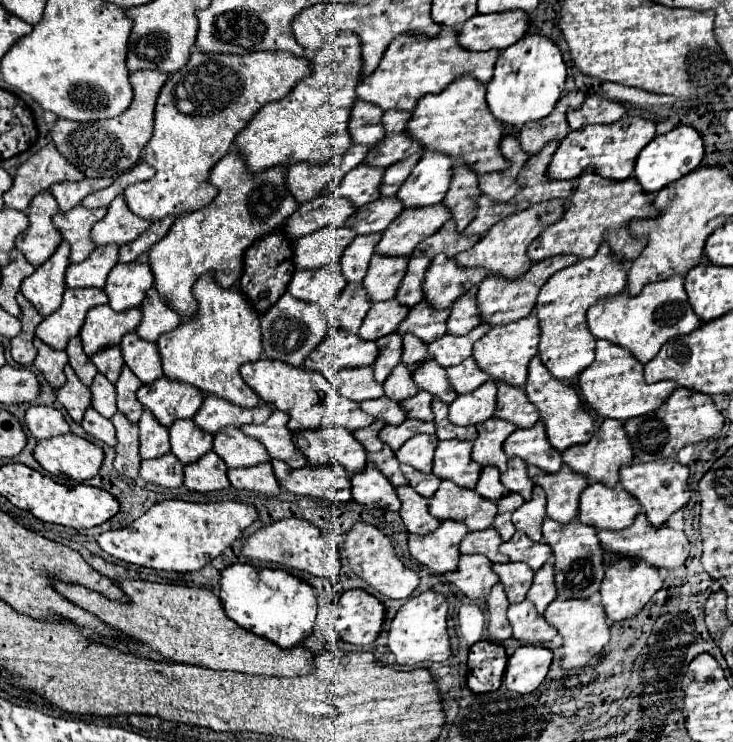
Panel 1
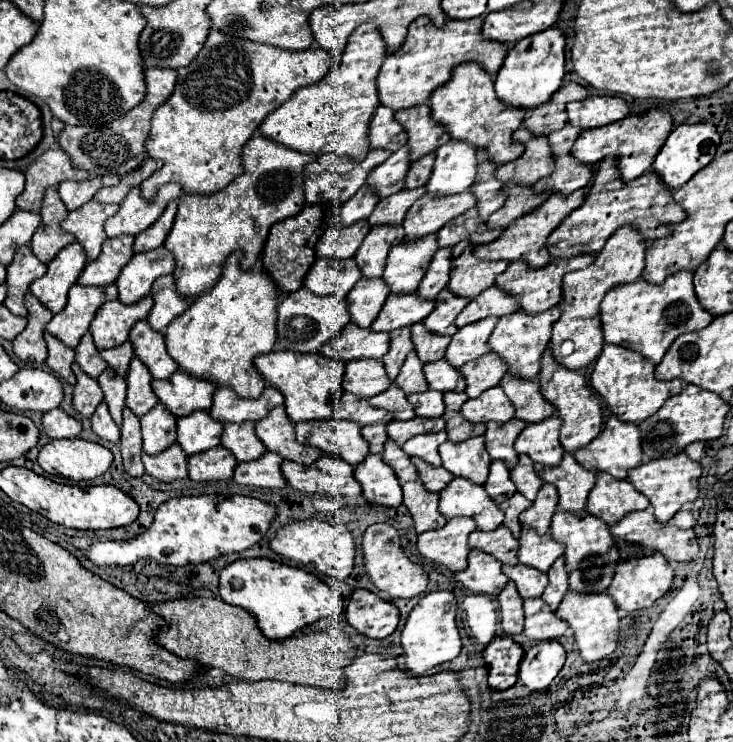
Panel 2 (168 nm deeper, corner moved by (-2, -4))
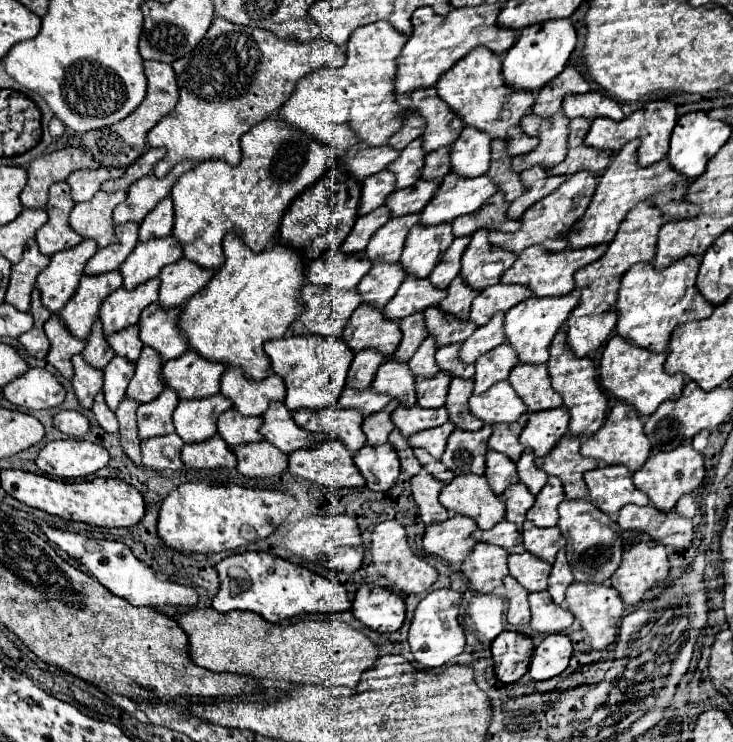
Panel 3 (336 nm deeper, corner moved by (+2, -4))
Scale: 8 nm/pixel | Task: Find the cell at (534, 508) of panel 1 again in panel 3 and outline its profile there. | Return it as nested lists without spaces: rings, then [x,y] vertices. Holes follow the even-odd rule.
[[[548,476],[546,486],[540,490],[540,494],[536,496],[534,506],[526,512],[526,520],[534,522],[540,528],[548,528],[548,526],[556,526],[558,522],[558,504],[564,500],[564,488],[562,482],[556,476]]]

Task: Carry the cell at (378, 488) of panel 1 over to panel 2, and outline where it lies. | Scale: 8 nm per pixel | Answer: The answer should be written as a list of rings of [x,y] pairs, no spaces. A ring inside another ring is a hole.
[[[366,456],[366,460],[354,468],[354,476],[362,484],[368,502],[382,506],[402,504],[402,488],[396,472],[384,462],[382,456]]]

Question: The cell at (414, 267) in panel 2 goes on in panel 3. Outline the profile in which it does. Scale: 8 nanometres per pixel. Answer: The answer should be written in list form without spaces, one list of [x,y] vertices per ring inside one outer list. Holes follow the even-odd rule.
[[[414,226],[408,232],[406,246],[398,264],[404,268],[406,274],[416,278],[428,278],[434,266],[438,264],[440,256],[452,244],[454,234],[452,226]]]

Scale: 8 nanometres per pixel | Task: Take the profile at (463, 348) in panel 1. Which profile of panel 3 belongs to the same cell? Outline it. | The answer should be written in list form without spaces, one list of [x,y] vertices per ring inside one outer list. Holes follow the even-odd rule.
[[[500,312],[500,314],[494,314],[488,324],[476,328],[474,334],[462,342],[458,360],[464,364],[472,364],[478,356],[482,356],[482,354],[490,352],[492,348],[496,348],[498,344],[502,344],[504,342],[502,322],[504,322],[504,314]]]

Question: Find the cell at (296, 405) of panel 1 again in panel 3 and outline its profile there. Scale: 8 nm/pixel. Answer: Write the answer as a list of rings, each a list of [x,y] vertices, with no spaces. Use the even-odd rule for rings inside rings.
[[[280,338],[264,344],[264,352],[270,360],[272,372],[278,374],[286,384],[286,400],[284,406],[294,412],[300,408],[306,410],[322,410],[336,402],[340,392],[344,390],[344,380],[348,366],[354,358],[348,352],[348,346],[340,342],[340,338]]]

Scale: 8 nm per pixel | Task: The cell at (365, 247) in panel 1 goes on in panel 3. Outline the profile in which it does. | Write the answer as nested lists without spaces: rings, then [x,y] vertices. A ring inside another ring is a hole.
[[[406,214],[398,218],[390,218],[380,230],[376,230],[366,246],[366,258],[376,262],[396,262],[400,258],[400,250],[404,248],[404,238],[408,230],[416,224],[416,214]]]

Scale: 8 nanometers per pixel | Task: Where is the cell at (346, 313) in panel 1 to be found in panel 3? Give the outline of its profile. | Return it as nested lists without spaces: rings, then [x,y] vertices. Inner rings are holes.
[[[380,264],[380,266],[372,266],[356,288],[360,292],[362,304],[376,306],[376,310],[382,310],[392,300],[402,280],[404,274],[400,274],[400,266]]]

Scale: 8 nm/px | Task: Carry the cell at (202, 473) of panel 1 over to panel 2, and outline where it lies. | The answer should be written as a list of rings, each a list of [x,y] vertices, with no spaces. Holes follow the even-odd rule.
[[[224,446],[200,452],[196,456],[188,456],[188,474],[194,482],[206,480],[228,480],[234,474],[236,458]]]

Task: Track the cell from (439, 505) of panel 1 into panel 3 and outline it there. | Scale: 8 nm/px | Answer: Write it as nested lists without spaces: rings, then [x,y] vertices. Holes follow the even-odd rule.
[[[462,474],[446,484],[440,492],[440,504],[450,514],[472,518],[480,530],[488,530],[504,520],[504,502],[492,494],[484,476]]]

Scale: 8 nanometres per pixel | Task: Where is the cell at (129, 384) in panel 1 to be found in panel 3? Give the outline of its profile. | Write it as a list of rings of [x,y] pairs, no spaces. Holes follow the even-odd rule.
[[[144,346],[136,362],[136,372],[134,372],[134,378],[130,380],[126,396],[136,400],[138,404],[152,402],[164,390],[164,384],[160,380],[160,366],[162,362],[160,358],[156,358],[156,352]]]

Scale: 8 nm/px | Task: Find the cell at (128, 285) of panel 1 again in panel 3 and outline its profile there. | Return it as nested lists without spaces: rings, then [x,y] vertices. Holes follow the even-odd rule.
[[[172,236],[144,242],[144,244],[138,242],[134,252],[120,266],[124,288],[134,290],[136,286],[148,282],[150,278],[156,278],[164,266],[174,264],[180,258],[182,258],[180,244]]]

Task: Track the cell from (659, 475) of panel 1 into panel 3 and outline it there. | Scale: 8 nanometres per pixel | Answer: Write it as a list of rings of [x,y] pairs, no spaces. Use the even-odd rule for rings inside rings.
[[[680,446],[680,450],[672,450],[668,454],[654,454],[650,456],[644,466],[640,470],[636,470],[632,474],[632,482],[638,490],[642,490],[650,502],[662,510],[662,512],[670,512],[678,498],[684,494],[692,494],[704,480],[704,462],[702,462],[702,454],[696,452],[692,446]]]

